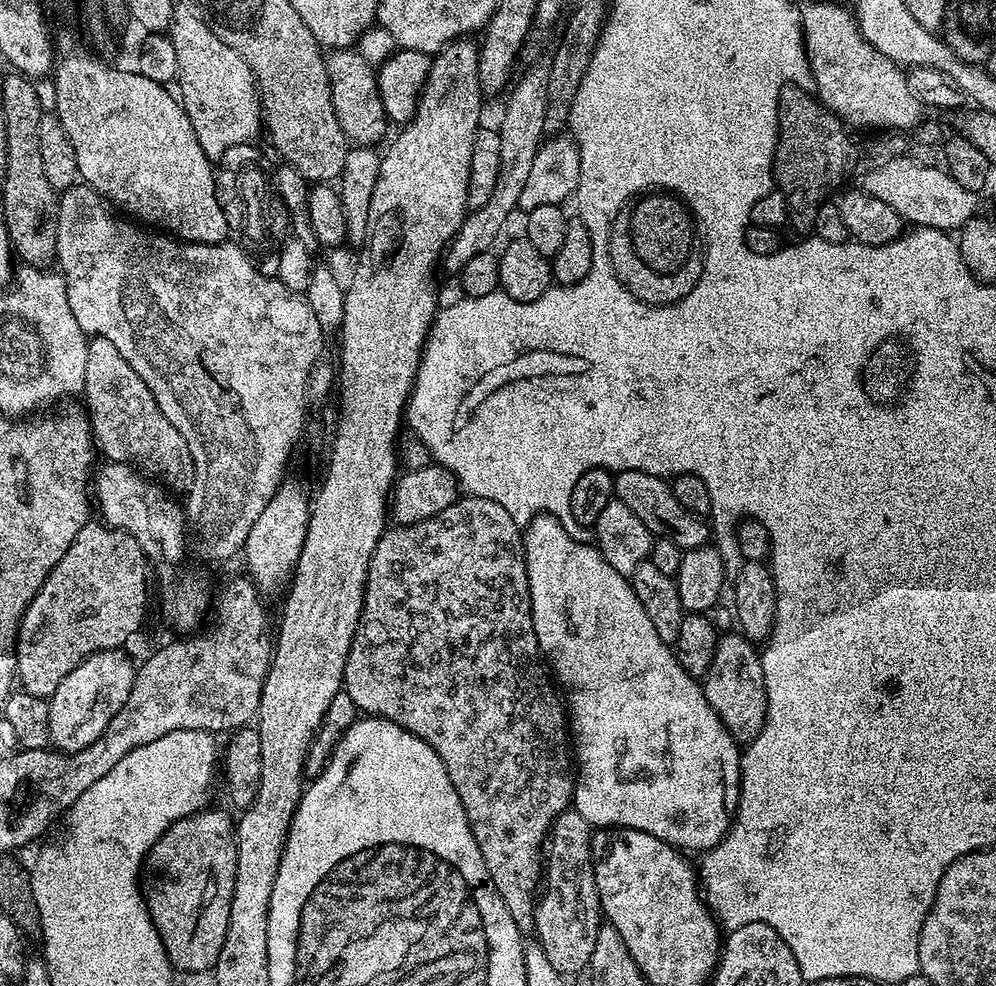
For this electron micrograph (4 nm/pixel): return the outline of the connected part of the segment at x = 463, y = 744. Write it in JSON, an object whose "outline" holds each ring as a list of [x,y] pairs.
{"outline":[[[465,495],[446,506],[446,510],[442,510],[442,514],[434,518],[426,518],[417,524],[392,526],[385,531],[378,546],[374,546],[374,554],[370,558],[368,581],[364,587],[364,605],[358,630],[352,639],[350,654],[346,658],[342,690],[350,694],[350,698],[354,698],[354,706],[361,713],[372,718],[389,720],[410,730],[410,734],[422,738],[422,742],[430,745],[438,758],[442,758],[446,774],[450,774],[450,782],[454,782],[454,790],[458,790],[458,798],[462,798],[468,825],[474,834],[474,842],[478,842],[478,850],[482,850],[482,862],[486,862],[490,882],[494,882],[494,890],[498,890],[502,902],[506,902],[510,918],[514,918],[524,934],[531,933],[534,928],[536,901],[542,888],[542,853],[546,848],[548,833],[552,831],[552,824],[558,817],[569,811],[574,800],[574,760],[570,755],[566,708],[553,681],[544,677],[540,664],[542,665],[542,653],[534,634],[522,528],[514,522],[514,518],[510,518],[510,514],[506,514],[506,509],[498,506],[498,502],[490,498]]]}

